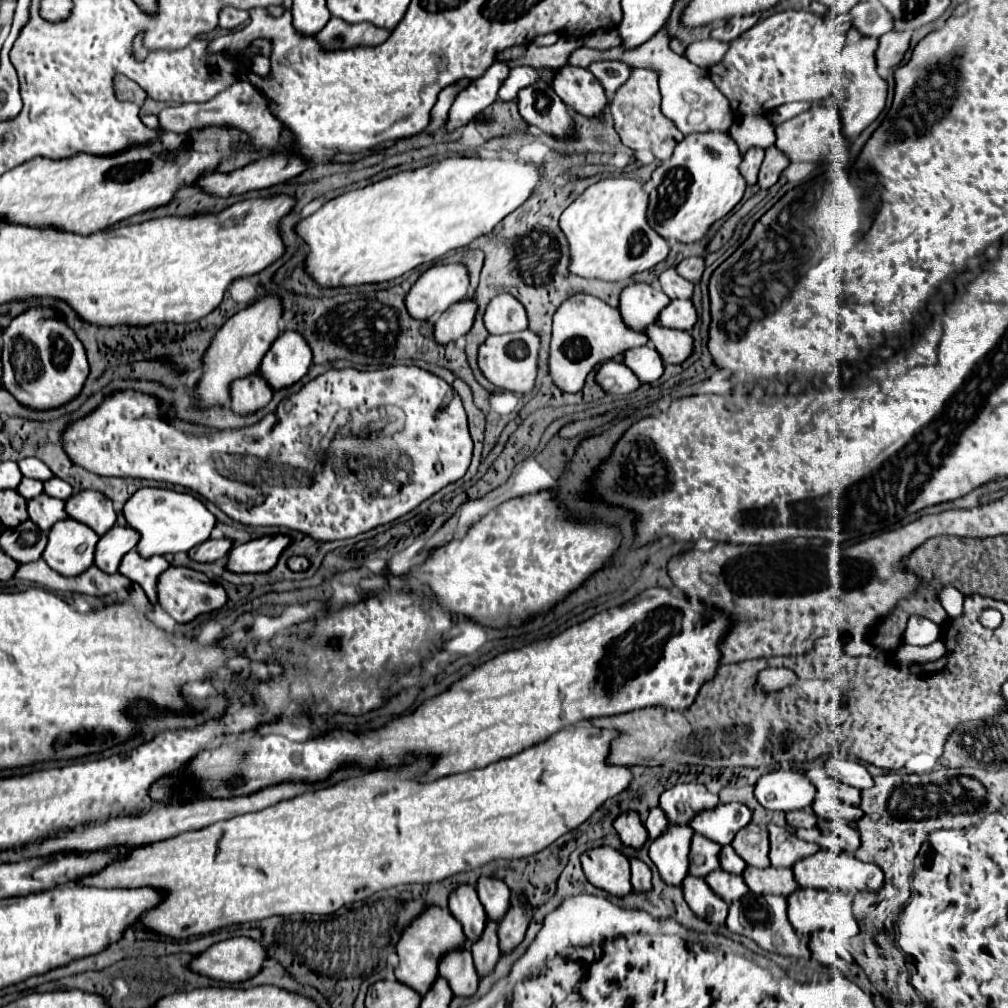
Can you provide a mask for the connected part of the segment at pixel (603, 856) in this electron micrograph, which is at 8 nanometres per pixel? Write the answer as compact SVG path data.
M608 846L592 848L582 854L582 868L590 884L612 896L626 896L632 892L628 858Z

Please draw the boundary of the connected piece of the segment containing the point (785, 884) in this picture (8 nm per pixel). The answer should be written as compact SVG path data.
M748 866L742 874L742 878L746 880L748 888L754 892L754 894L778 894L778 896L784 896L788 898L794 890L798 890L798 882L794 880L794 874L792 870L788 868L764 868L764 870L758 870L758 868L752 868Z

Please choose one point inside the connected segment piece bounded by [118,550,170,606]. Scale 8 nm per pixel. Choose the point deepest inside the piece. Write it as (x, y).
(143, 572)

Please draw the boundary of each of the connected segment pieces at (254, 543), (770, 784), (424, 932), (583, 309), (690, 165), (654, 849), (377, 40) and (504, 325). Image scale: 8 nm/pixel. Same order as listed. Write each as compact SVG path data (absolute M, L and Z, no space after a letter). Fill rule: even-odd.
M264 536L264 538L254 538L250 542L232 546L232 550L226 556L224 568L228 572L268 572L282 550L290 544L288 536Z
M778 770L778 772L764 774L758 780L754 794L756 794L756 800L768 810L792 812L792 810L810 806L814 800L816 788L802 772Z
M438 906L428 908L416 922L412 922L404 930L400 942L396 944L396 952L400 956L400 964L396 968L396 978L402 984L416 990L420 996L424 996L426 990L430 990L430 986L438 978L438 962L442 960L442 956L446 956L448 952L464 948L466 942L468 940L462 934L462 926L458 924L458 920L454 920L450 916L448 910L442 910Z
M576 294L562 302L562 306L554 314L550 344L550 378L564 392L578 392L582 390L588 372L596 364L620 356L628 348L644 346L646 342L648 336L644 332L638 334L638 330L630 330L630 326L622 322L618 308L612 308L590 294Z
M728 132L686 134L674 148L672 158L652 172L648 224L666 240L700 240L710 224L724 218L744 196L746 180L738 170L740 162L742 154L738 154L738 146Z
M674 826L656 838L650 846L650 858L656 864L664 882L670 886L682 886L682 880L688 874L688 850L694 830L690 826Z
M330 18L330 22L324 26L324 30L318 32L316 40L320 40L328 50L348 48L348 46L376 46L382 44L388 38L386 28L378 28L370 22L360 24L348 24L342 22L342 18Z
M500 294L488 304L484 324L490 334L520 332L528 328L528 314L512 294Z

